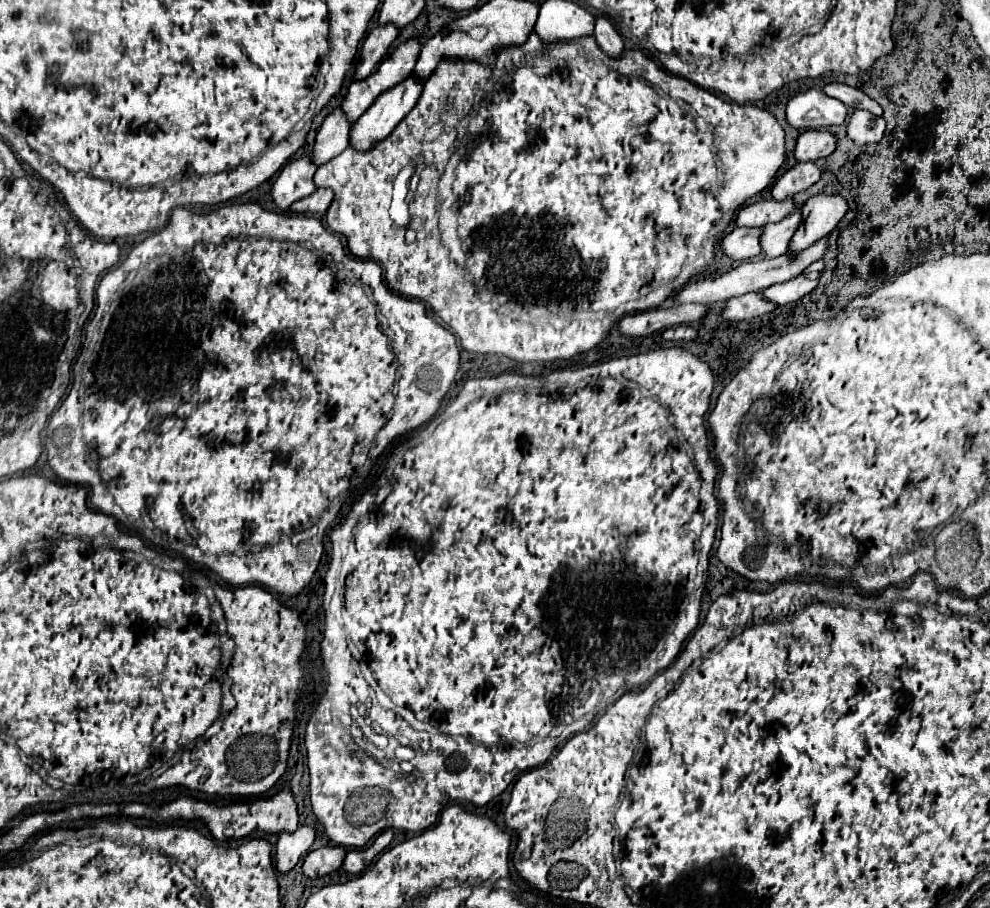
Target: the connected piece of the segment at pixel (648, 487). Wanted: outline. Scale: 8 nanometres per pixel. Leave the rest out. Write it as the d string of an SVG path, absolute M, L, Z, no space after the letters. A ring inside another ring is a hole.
M672 347L672 349L660 349L660 351L648 351L648 353L640 353L636 357L624 357L624 359L618 359L618 361L606 361L606 363L592 364L589 366L579 368L565 368L551 370L546 374L540 374L538 377L528 377L528 375L522 375L520 373L509 373L504 372L497 376L484 377L480 379L468 379L464 382L460 393L452 398L449 404L444 408L438 415L434 416L430 423L426 423L423 428L418 429L412 439L408 439L406 443L402 443L398 449L410 449L410 451L404 451L402 455L394 455L392 461L388 463L384 475L382 477L384 481L380 483L380 487L374 491L374 493L368 493L372 495L372 499L362 499L352 507L344 523L337 529L333 529L330 534L330 541L332 541L332 558L330 557L330 564L326 575L332 575L336 577L336 589L334 589L334 595L330 599L328 605L324 605L324 594L323 594L323 609L325 614L325 627L326 627L326 615L328 615L328 609L330 613L334 613L334 617L342 623L342 631L344 631L344 639L342 637L334 637L334 635L328 635L324 637L324 643L322 643L322 657L324 657L324 667L328 671L328 687L326 687L326 693L318 699L312 715L310 715L310 721L306 725L306 751L308 751L308 771L310 771L310 799L312 799L312 809L314 809L314 815L318 817L318 821L324 825L324 831L326 835L330 837L330 841L334 841L336 845L342 845L342 847L354 847L354 849L362 849L364 845L368 845L368 841L378 835L380 831L384 831L386 827L388 829L402 829L402 831L414 831L414 833L422 833L426 831L428 827L432 827L442 809L450 803L472 803L476 807L482 807L484 803L492 801L494 797L498 797L512 781L514 777L518 777L520 773L528 771L528 769L534 769L538 765L544 765L550 755L556 751L556 747L570 739L572 735L584 731L586 727L590 727L590 723L596 721L596 717L600 717L608 705L612 705L618 697L622 697L624 693L630 693L642 685L646 685L650 681L650 677L654 673L658 673L660 669L666 669L674 659L676 655L680 653L680 647L682 647L682 641L696 629L698 625L698 599L704 590L705 582L708 576L709 567L709 553L712 548L715 539L715 533L718 529L718 512L720 509L720 503L718 499L714 497L714 481L718 477L718 471L720 471L720 465L718 461L712 457L712 441L708 437L708 431L706 431L706 425L704 425L704 415L710 407L710 395L714 391L714 375L712 375L712 369L700 359L696 357L694 353L686 351L686 349L680 349L680 347ZM382 487L388 487L388 495L382 499L382 503L378 503L378 495L382 491ZM600 529L606 529L604 533L604 541L598 545L598 531ZM366 663L370 672L372 672L374 679L376 680L379 688L392 699L392 702L396 707L404 707L408 711L412 711L416 715L418 721L424 721L432 727L436 727L441 733L430 733L428 731L416 731L399 716L395 709L387 709L380 705L376 698L376 693L372 687L370 687L368 681L363 674L362 665ZM400 745L406 745L406 747L412 747L416 749L416 761L410 761L414 765L412 771L406 771L406 761L392 761L394 759L394 749L400 747Z

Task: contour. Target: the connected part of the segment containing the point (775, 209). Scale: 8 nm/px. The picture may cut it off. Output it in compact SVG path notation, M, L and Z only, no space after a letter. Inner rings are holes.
M764 199L764 201L748 205L746 209L740 209L734 223L736 223L736 227L758 227L758 229L762 229L766 223L782 221L792 211L794 211L792 199L786 199L786 201Z

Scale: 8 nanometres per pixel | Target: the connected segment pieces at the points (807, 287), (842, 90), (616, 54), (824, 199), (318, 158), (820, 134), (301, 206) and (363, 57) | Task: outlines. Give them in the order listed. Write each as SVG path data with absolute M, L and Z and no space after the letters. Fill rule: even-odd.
M822 259L814 261L810 267L806 267L806 271L802 275L786 281L786 283L772 285L760 293L766 301L772 301L776 305L786 305L786 303L798 301L818 285L818 277L820 277L822 269L824 269L824 261Z
M828 83L828 85L824 85L824 89L822 89L828 97L834 97L834 99L838 99L838 101L842 101L846 107L852 107L852 109L864 109L864 111L870 111L872 115L882 115L882 107L874 101L874 99L870 99L868 95L864 95L860 89L856 89L856 87L850 87L850 85L846 85L846 83Z
M604 17L596 19L596 29L594 29L594 37L598 47L612 59L620 59L624 53L624 43L620 33L612 27L612 23Z
M816 195L802 207L802 223L798 231L794 233L788 255L796 257L810 245L814 245L818 239L828 237L840 219L844 217L848 205L840 195Z
M334 109L326 117L324 125L320 127L320 131L316 135L312 163L322 165L322 163L334 159L336 155L340 155L350 145L350 141L348 141L350 129L352 129L352 125L346 121L344 113L340 109Z
M810 129L798 137L794 155L798 163L806 163L828 157L834 151L834 147L836 147L836 137L832 133Z
M316 189L310 197L304 197L300 201L296 201L290 211L292 213L312 213L312 215L320 215L326 213L328 205L332 203L334 193L330 189Z
M384 25L384 27L374 27L368 37L364 39L362 51L360 51L360 63L356 67L356 71L352 73L352 81L360 81L360 79L368 79L378 63L386 57L390 45L394 43L394 39L398 37L398 29L394 25Z

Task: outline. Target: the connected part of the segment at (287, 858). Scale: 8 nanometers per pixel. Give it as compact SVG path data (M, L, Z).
M300 825L296 833L282 833L276 845L276 869L280 873L288 873L300 861L300 857L308 853L314 837L314 829L306 825Z

